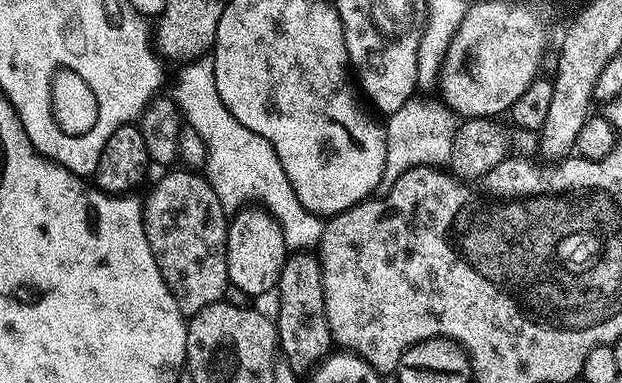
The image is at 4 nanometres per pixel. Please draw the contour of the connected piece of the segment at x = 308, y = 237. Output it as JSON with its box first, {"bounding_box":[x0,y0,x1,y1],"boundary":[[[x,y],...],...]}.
{"bounding_box":[170,54,325,253],"boundary":[[[211,54],[183,64],[177,71],[180,72],[176,75],[170,98],[176,102],[186,126],[194,129],[194,133],[202,137],[202,145],[206,145],[208,156],[202,171],[214,193],[218,193],[218,201],[222,201],[224,212],[235,213],[249,205],[259,205],[278,221],[289,252],[308,253],[319,248],[325,220],[300,204],[272,143],[254,133],[254,129],[246,129],[246,125],[242,125],[242,121],[238,121],[238,117],[234,117],[234,113],[222,105],[222,97],[218,97],[214,81]]]}

